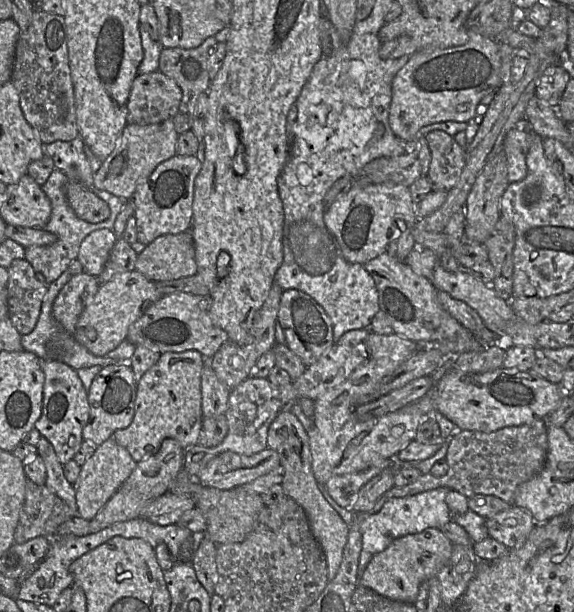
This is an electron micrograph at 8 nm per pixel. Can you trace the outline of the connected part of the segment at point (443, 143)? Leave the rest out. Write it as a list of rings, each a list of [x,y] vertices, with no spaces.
[[[443,130],[426,135],[432,155],[428,172],[434,190],[449,192],[458,183],[467,163],[467,152],[453,136]]]

